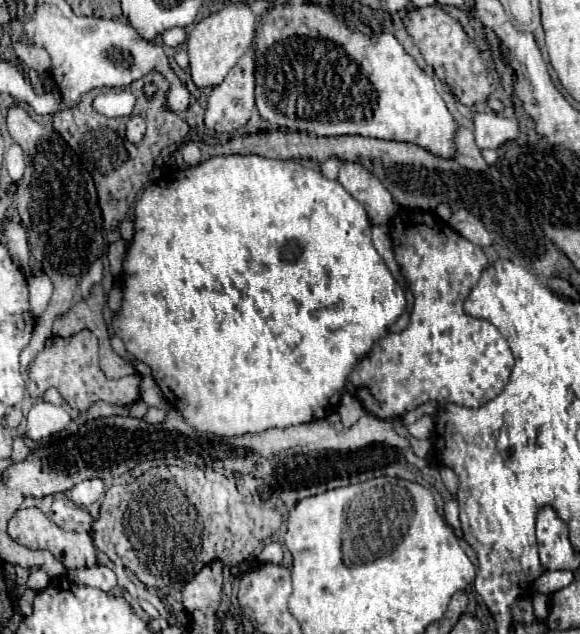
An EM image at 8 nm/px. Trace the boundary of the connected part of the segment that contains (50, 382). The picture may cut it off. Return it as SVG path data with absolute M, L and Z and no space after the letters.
M82 330L68 338L52 336L46 342L46 348L36 356L28 370L28 394L30 398L42 398L46 388L58 388L66 402L78 410L86 412L94 402L102 400L116 406L128 406L140 398L140 376L124 376L120 380L110 380L104 376L98 364L98 338L90 330Z

